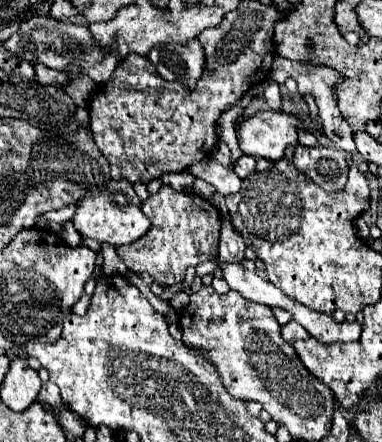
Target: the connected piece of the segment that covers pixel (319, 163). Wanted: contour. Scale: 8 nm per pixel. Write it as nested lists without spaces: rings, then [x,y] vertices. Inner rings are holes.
[[[297,145],[293,165],[301,169],[315,185],[327,193],[341,191],[347,181],[347,159],[345,151],[331,147],[305,147]]]

